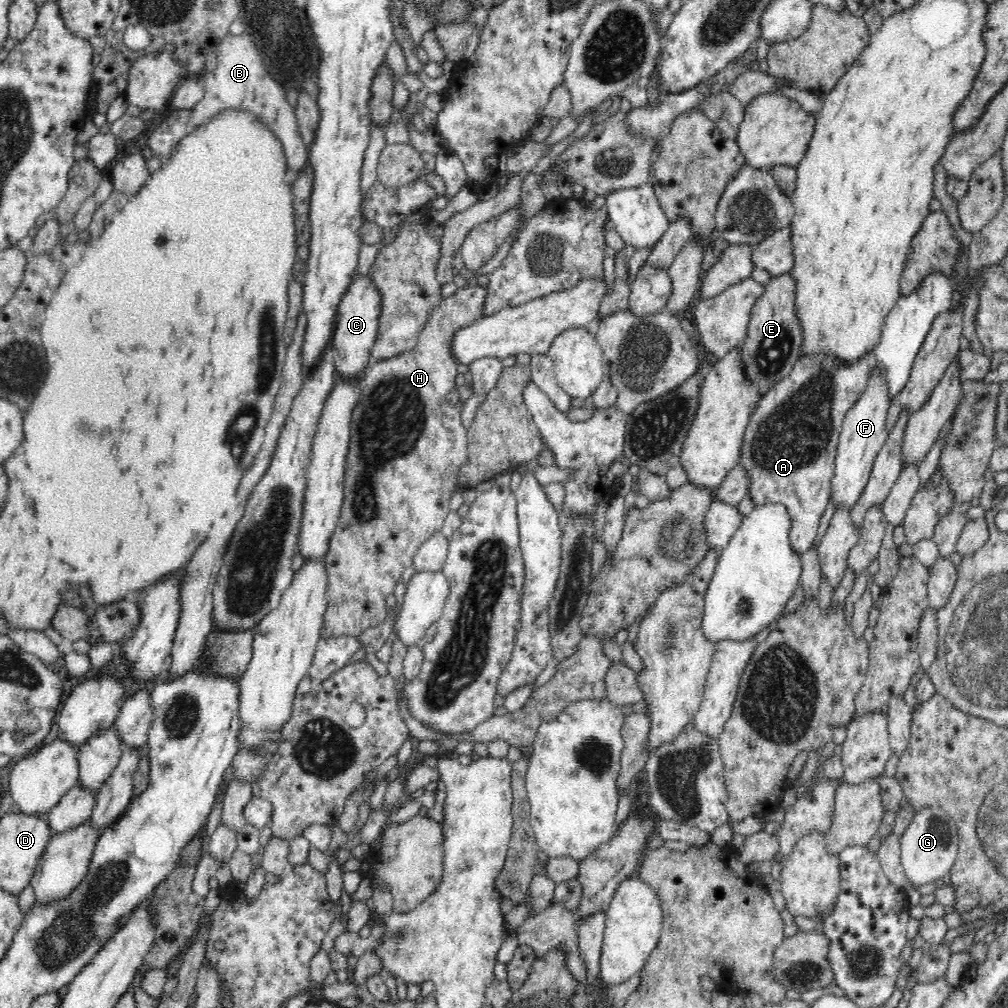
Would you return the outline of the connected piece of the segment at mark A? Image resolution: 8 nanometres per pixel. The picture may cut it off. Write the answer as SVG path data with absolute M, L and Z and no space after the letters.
M871 355L847 364L834 356L801 356L789 376L780 379L765 392L750 416L740 448L740 465L748 475L748 493L756 505L778 503L790 513L790 545L794 553L802 554L811 548L816 538L818 523L828 504L831 480L835 469L837 445L844 416L854 402L864 394L873 365Z

